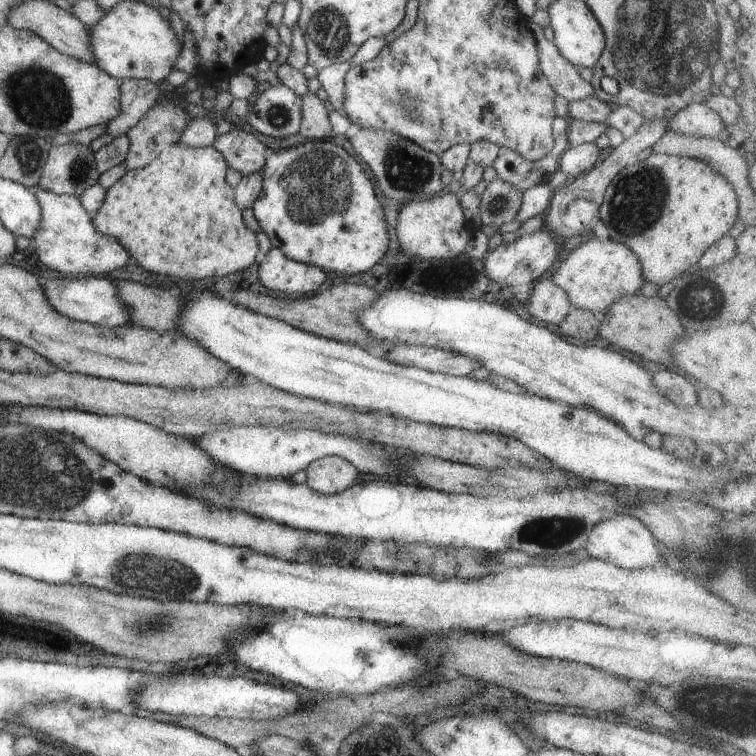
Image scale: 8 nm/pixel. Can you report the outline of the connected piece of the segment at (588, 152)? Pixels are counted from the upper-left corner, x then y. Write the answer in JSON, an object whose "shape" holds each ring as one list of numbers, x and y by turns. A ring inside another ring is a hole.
{"shape":[[595,142,571,146,559,160,559,170,570,179,588,172,598,162,600,149]]}

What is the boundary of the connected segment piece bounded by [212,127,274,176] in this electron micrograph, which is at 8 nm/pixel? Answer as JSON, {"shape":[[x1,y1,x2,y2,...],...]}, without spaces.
{"shape":[[239,127,218,135,212,146,224,156,228,167,242,176,261,172,269,156,274,154,254,134,243,132]]}

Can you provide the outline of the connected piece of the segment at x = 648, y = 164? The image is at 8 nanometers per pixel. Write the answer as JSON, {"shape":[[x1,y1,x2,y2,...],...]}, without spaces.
{"shape":[[654,152,613,176,598,207,609,238,635,252,645,280,659,287,692,272,708,247,728,235,739,219,734,187,708,163]]}

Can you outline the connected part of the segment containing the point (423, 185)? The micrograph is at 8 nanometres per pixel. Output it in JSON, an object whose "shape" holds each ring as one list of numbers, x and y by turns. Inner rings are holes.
{"shape":[[361,127,349,131,347,138,354,150,374,171,378,186,388,198,406,204,412,200,430,199,443,189,441,174,444,168,441,156,425,150,416,142,411,142,408,138,388,130]]}

